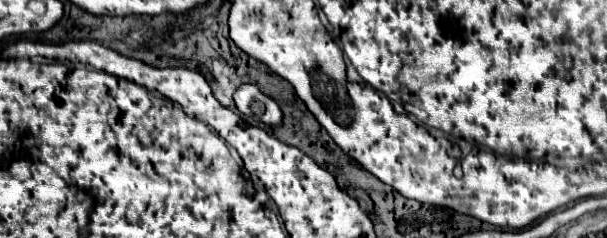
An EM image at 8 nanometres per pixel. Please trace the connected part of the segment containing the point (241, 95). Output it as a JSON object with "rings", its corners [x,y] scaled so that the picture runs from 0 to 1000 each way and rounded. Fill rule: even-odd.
{"rings":[[[399,353],[386,387],[386,429],[395,479],[415,487],[425,513],[435,513],[445,529],[455,529],[465,513],[465,462],[458,454],[458,437],[438,395],[432,395],[428,370],[418,353]]]}

